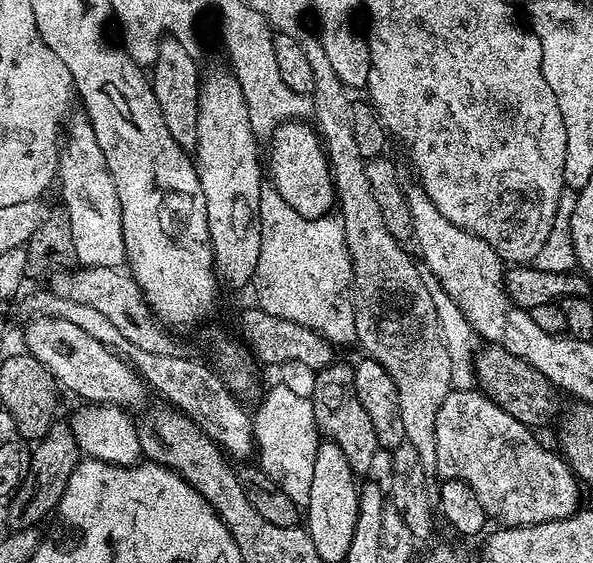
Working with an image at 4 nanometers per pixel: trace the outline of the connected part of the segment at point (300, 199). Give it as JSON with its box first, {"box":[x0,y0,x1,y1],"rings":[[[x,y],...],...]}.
{"box":[269,122,336,217],"rings":[[[288,122],[279,127],[271,137],[271,174],[269,170],[269,182],[272,187],[277,190],[277,194],[281,194],[281,198],[293,210],[297,210],[297,214],[302,216],[317,217],[328,215],[336,207],[335,184],[332,180],[332,167],[328,160],[327,149],[320,133],[307,122]]]}

